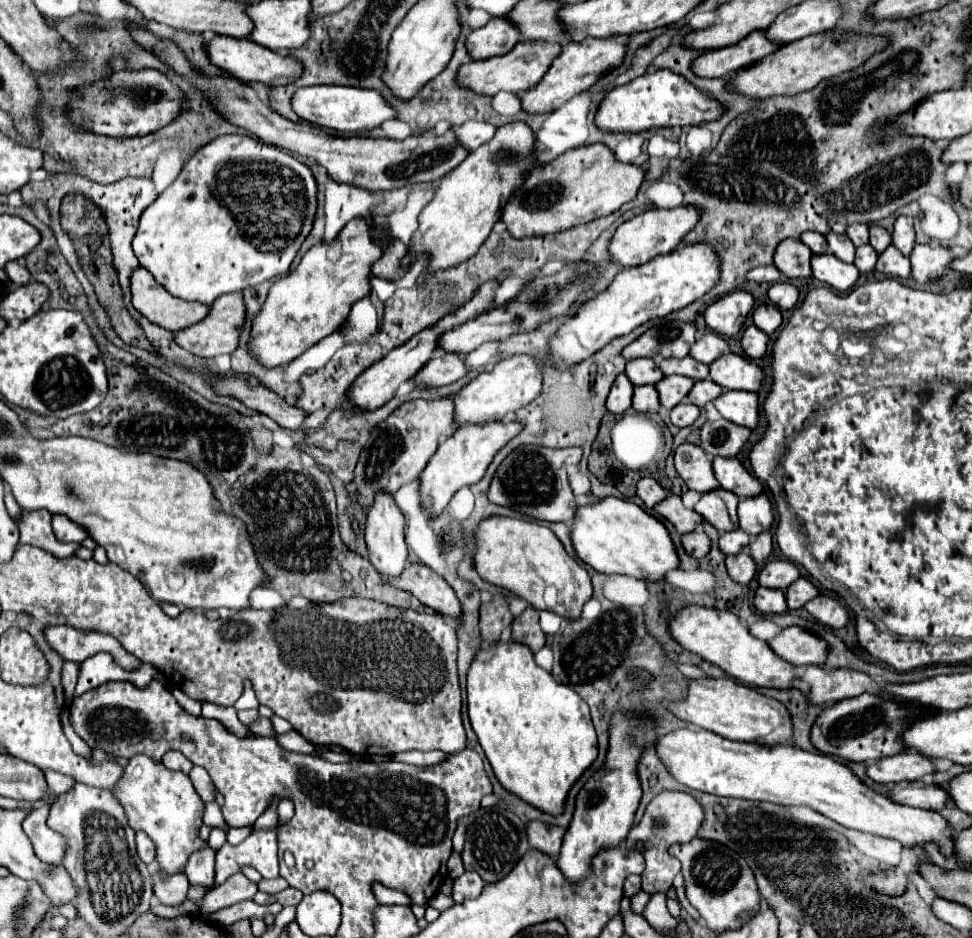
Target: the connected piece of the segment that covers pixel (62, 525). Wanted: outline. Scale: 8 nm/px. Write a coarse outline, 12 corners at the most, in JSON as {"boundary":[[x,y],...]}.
{"boundary":[[53,515],[53,533],[63,543],[81,543],[83,525],[63,515]]}

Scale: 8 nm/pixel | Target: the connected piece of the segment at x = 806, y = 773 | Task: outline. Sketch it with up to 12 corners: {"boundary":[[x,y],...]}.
{"boundary":[[703,729],[655,745],[683,785],[807,805],[835,823],[953,857],[937,811],[891,801],[795,745]]}

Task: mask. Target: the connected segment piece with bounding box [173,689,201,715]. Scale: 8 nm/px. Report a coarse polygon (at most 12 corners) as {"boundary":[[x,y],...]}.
{"boundary":[[173,689],[177,703],[191,715],[201,715],[201,703]]}

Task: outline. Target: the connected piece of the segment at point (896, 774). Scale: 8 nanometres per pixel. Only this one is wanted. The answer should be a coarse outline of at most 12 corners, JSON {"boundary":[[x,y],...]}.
{"boundary":[[901,753],[871,761],[877,783],[917,781],[935,773],[931,757]]}

